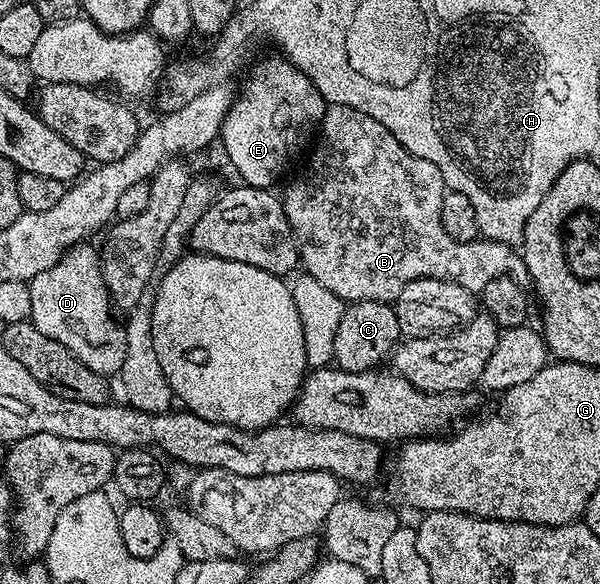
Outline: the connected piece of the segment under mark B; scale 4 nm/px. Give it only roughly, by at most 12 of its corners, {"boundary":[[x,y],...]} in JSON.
{"boundary":[[331,104],[281,197],[305,275],[344,302],[413,280],[527,279],[456,242],[448,186],[376,118]]}

